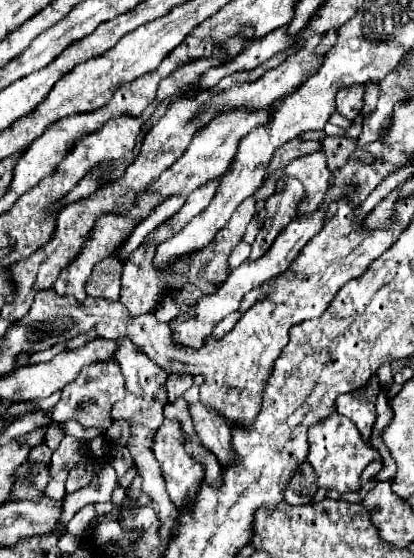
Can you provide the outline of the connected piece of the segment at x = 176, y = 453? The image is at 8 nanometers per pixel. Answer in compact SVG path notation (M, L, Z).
M164 419L164 423L156 433L154 457L160 463L170 499L178 509L194 501L198 485L204 479L202 469L198 469L198 465L194 465L194 461L186 457L186 451L182 449L182 441L184 437L180 425L176 421Z

